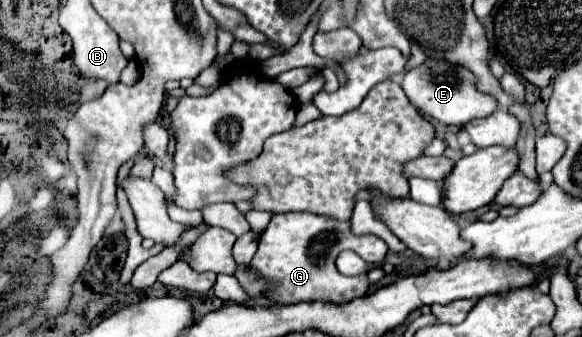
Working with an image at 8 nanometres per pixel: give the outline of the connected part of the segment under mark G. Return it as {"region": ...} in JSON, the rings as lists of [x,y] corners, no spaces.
{"region":[[[308,212],[274,214],[268,228],[260,234],[258,252],[252,258],[252,268],[260,278],[268,282],[266,298],[276,304],[298,302],[334,302],[346,304],[352,298],[364,296],[368,290],[366,274],[342,276],[336,270],[336,258],[340,252],[352,250],[370,264],[380,264],[388,252],[388,246],[378,236],[354,236],[348,222],[338,222],[328,216],[316,216]]]}

